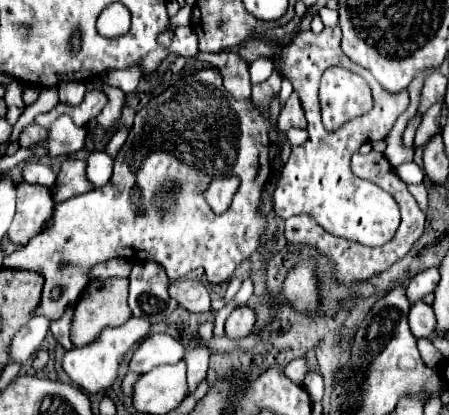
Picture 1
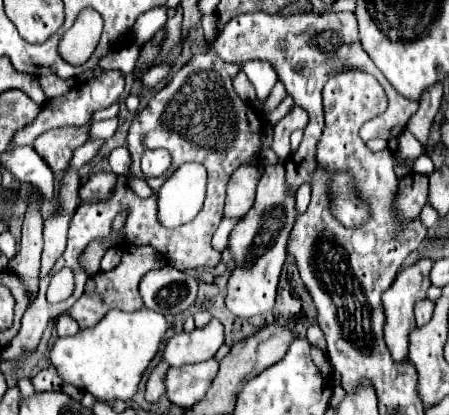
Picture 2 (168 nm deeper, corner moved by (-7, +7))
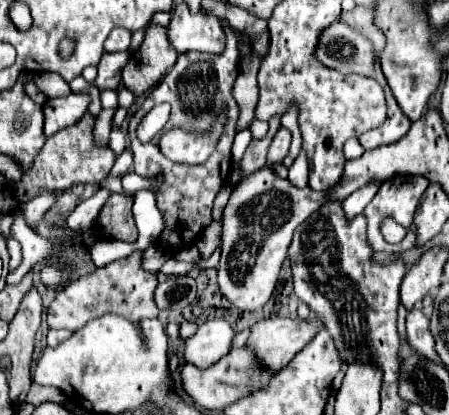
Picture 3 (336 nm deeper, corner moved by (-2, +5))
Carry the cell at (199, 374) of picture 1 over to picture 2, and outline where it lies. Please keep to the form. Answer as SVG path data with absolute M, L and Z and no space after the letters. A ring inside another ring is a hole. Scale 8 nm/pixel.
M305 184L305 186L301 186L301 190L299 190L299 194L297 194L297 214L303 214L305 210L307 210L307 206L309 206L309 198L311 198L311 188Z

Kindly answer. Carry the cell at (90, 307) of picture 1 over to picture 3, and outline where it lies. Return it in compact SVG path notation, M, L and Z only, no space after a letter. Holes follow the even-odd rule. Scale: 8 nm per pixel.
M134 252L128 258L116 260L104 268L98 268L96 272L82 276L80 280L72 282L68 288L64 288L48 306L46 322L48 328L60 330L80 330L88 320L94 320L104 314L120 314L132 324L142 322L144 318L156 318L158 306L154 304L154 290L158 286L158 280L152 272L142 270L142 252Z

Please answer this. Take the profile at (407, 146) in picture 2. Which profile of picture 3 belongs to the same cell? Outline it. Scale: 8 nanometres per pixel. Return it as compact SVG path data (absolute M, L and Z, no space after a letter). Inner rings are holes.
M374 184L374 186L366 186L366 188L356 190L354 194L350 194L350 196L342 202L342 210L344 210L346 218L352 220L354 216L362 214L362 210L364 210L366 204L370 202L370 198L374 198L376 190L378 190L378 184Z

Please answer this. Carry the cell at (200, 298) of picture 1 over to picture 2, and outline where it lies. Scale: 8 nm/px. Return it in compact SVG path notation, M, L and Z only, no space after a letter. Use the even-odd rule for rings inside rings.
M211 320L205 328L197 328L193 332L181 332L167 340L163 348L163 362L169 366L203 362L215 356L219 346L223 344L223 324L219 320Z

